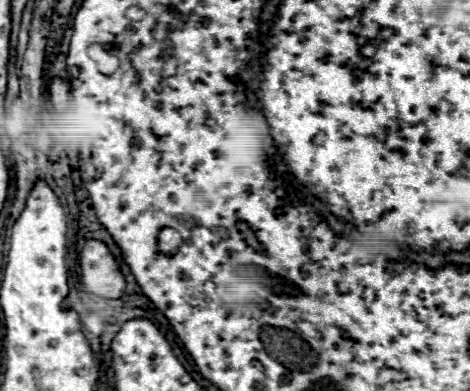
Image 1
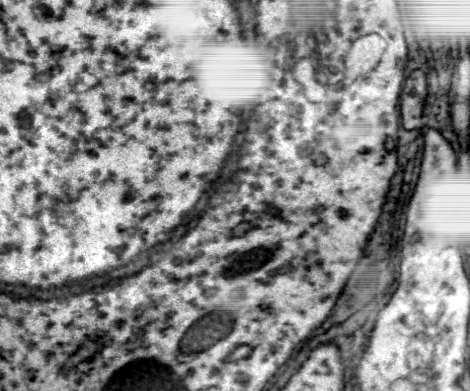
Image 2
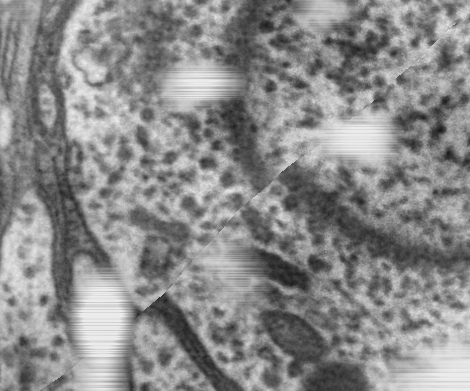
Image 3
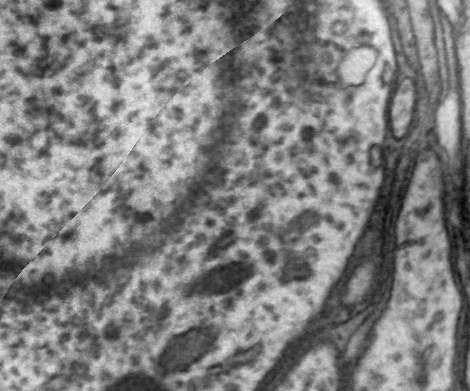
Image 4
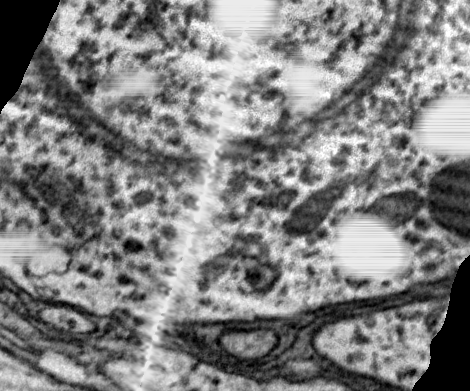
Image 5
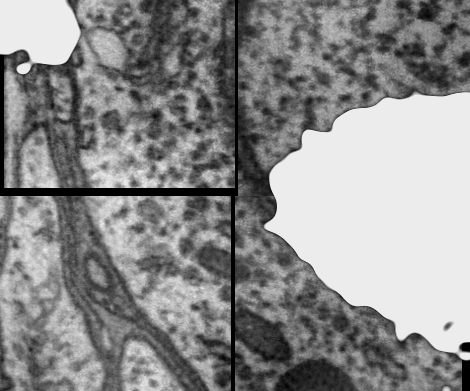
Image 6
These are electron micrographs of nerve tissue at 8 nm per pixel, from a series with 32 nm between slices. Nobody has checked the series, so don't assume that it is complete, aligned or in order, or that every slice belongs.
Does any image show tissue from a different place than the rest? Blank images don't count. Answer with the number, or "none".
none

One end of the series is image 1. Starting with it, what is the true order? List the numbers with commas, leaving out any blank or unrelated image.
1, 3, 5, 4, 6, 2

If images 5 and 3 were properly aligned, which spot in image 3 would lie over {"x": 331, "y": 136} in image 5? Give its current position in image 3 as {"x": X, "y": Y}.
{"x": 334, "y": 247}

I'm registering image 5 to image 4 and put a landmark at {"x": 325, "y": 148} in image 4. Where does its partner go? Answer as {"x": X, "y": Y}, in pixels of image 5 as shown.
{"x": 137, "y": 269}

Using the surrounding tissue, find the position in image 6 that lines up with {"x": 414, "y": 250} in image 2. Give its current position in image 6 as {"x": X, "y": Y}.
{"x": 51, "y": 249}

